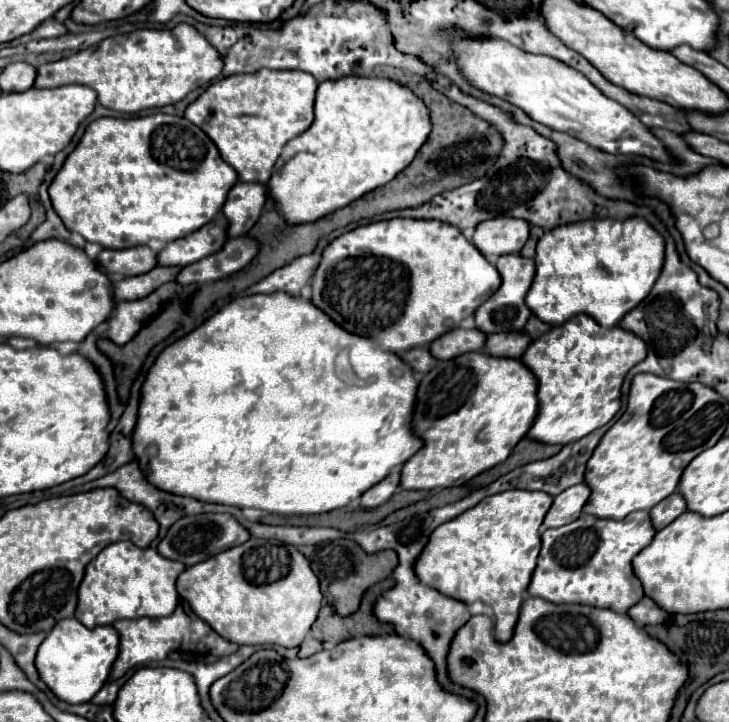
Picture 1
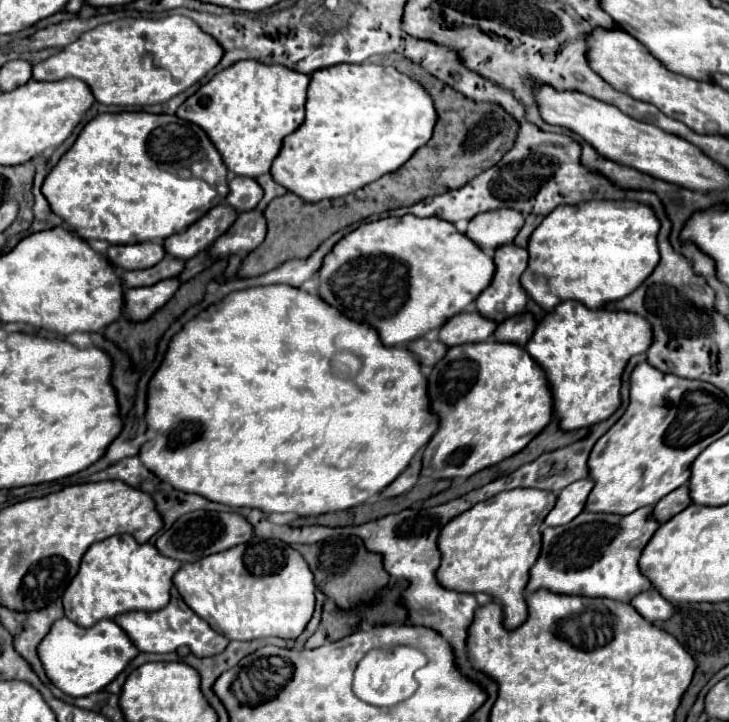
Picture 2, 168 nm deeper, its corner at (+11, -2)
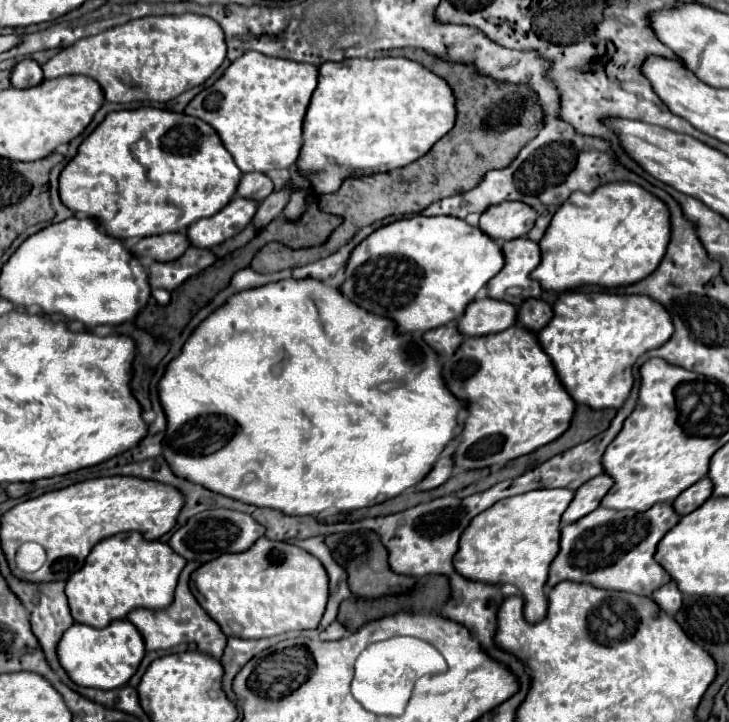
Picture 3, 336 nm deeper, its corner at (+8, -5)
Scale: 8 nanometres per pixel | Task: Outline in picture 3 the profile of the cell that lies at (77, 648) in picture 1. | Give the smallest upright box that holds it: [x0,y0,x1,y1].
[57,620,145,690]

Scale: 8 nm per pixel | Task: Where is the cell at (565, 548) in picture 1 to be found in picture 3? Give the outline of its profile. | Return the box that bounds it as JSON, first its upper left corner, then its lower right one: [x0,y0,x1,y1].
[547,504,679,596]

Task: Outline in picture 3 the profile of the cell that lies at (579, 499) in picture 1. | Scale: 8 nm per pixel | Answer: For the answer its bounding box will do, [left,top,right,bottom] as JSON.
[561,474,613,524]

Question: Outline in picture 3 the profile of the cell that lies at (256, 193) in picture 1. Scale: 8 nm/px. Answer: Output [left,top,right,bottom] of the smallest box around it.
[237,172,273,202]

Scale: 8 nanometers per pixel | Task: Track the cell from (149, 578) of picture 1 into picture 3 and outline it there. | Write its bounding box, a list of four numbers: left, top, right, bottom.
[65,532,185,628]

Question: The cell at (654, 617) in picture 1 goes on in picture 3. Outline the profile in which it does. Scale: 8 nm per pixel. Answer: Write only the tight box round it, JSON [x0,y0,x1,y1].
[653,580,683,616]

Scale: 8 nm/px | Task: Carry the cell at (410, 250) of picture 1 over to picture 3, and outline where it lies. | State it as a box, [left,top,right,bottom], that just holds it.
[341,216,505,332]

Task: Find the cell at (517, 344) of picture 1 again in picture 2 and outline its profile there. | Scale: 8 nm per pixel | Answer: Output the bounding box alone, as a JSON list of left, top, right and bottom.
[494,313,536,347]

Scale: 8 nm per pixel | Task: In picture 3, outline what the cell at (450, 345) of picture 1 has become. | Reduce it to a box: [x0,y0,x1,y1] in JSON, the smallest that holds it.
[459,298,517,336]

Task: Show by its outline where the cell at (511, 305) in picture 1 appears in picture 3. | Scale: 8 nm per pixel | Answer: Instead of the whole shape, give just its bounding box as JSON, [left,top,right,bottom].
[489,238,541,306]

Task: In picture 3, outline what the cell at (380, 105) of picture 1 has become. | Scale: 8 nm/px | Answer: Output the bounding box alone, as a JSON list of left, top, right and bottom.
[297,58,455,194]

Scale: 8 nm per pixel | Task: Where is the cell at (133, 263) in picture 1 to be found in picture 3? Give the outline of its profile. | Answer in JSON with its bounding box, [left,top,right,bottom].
[133,232,191,262]

